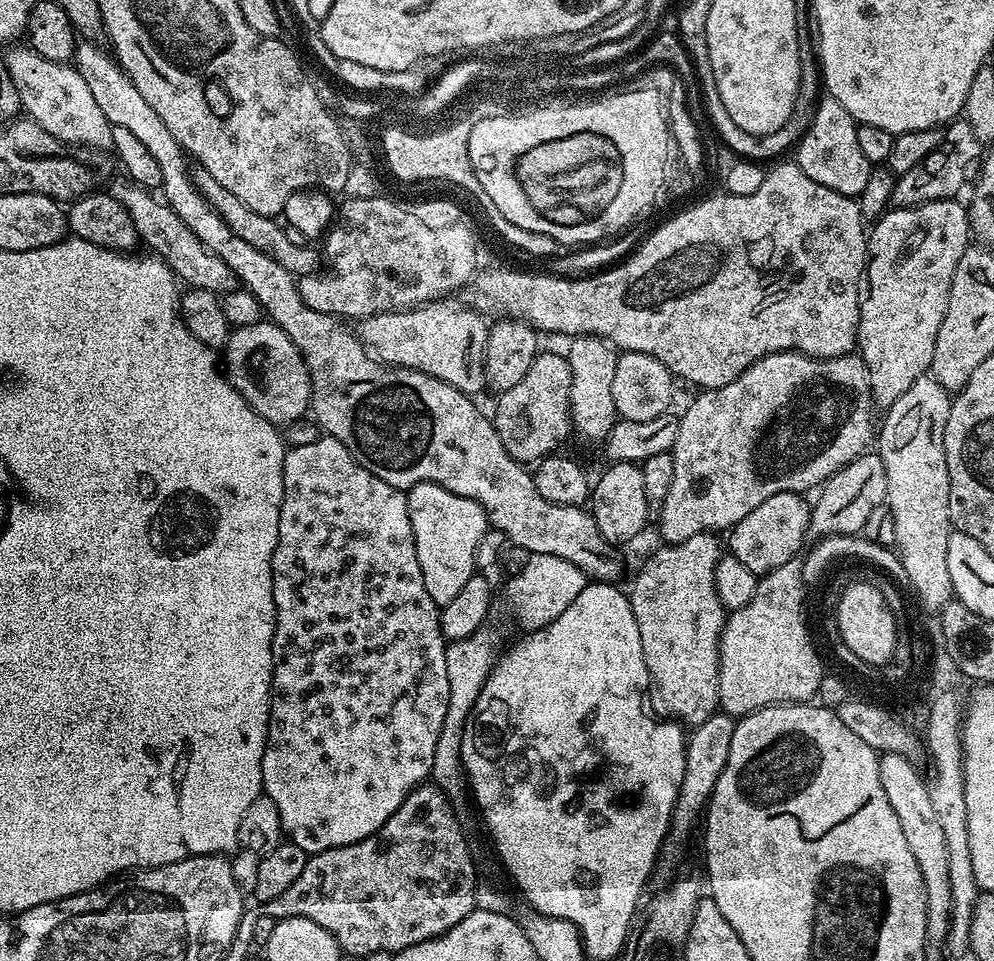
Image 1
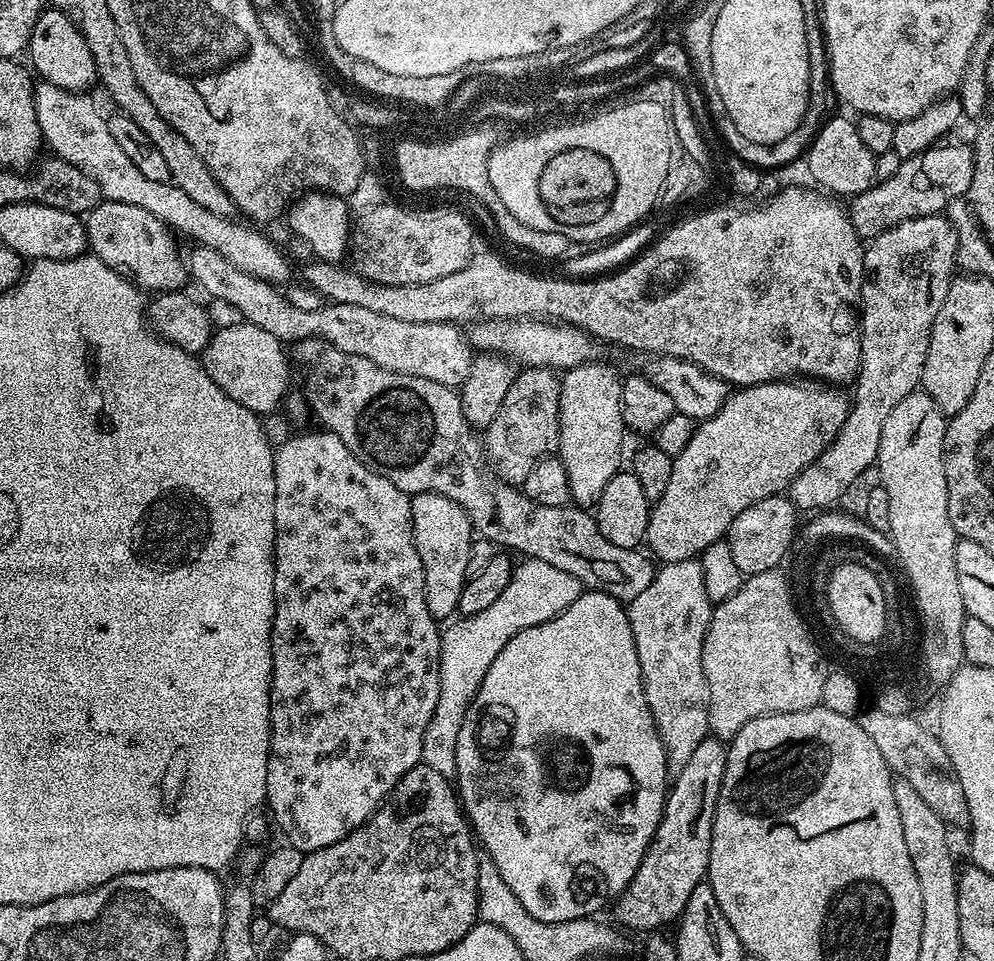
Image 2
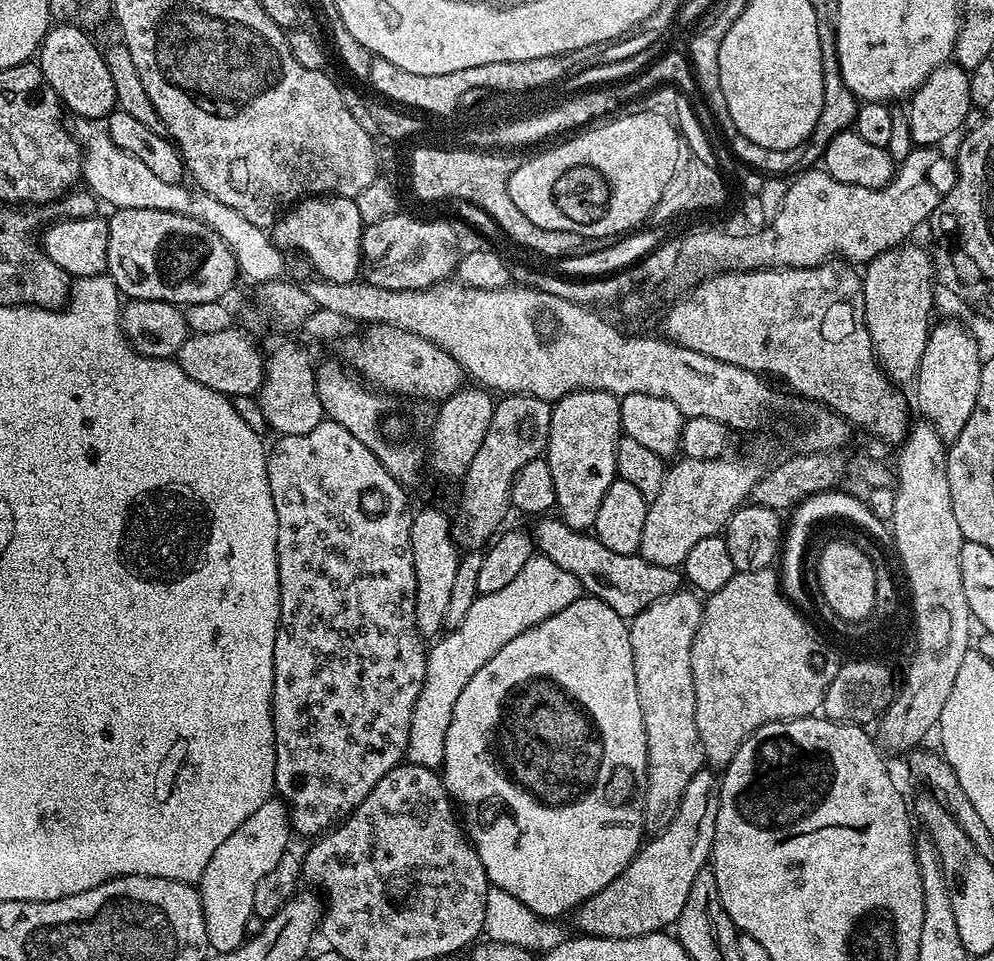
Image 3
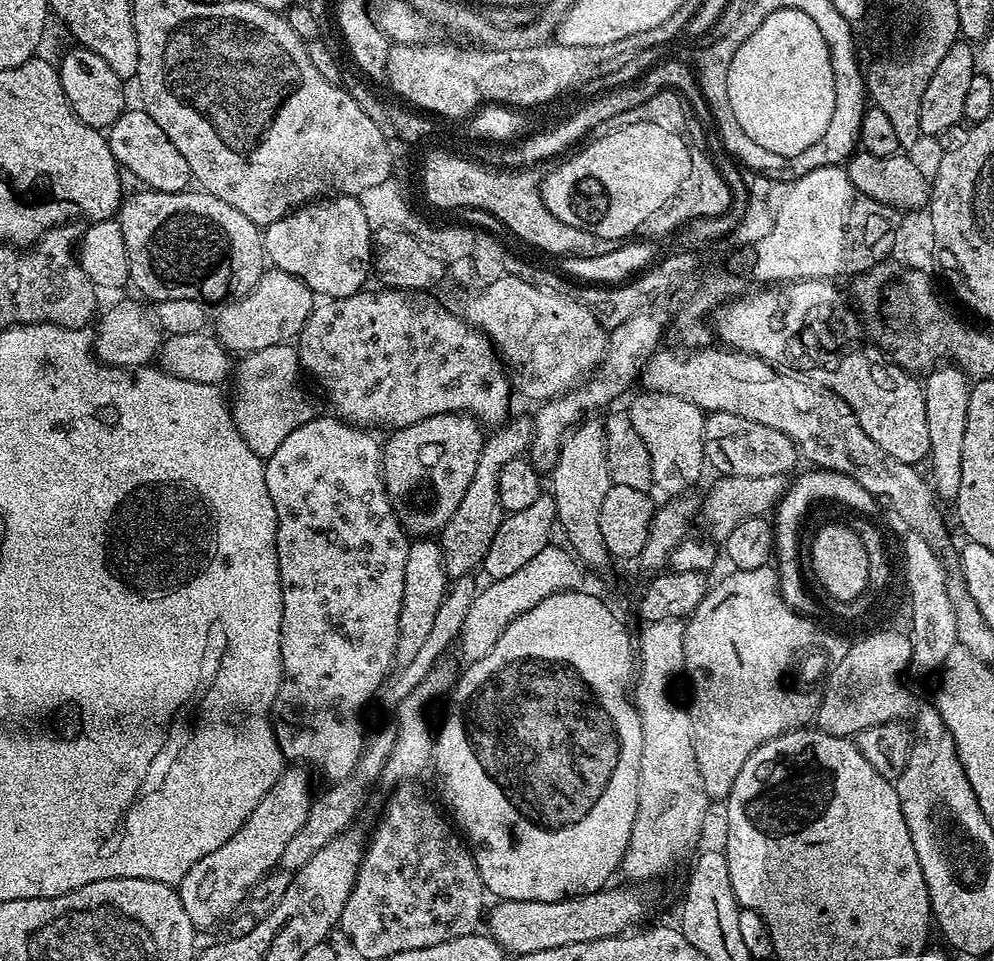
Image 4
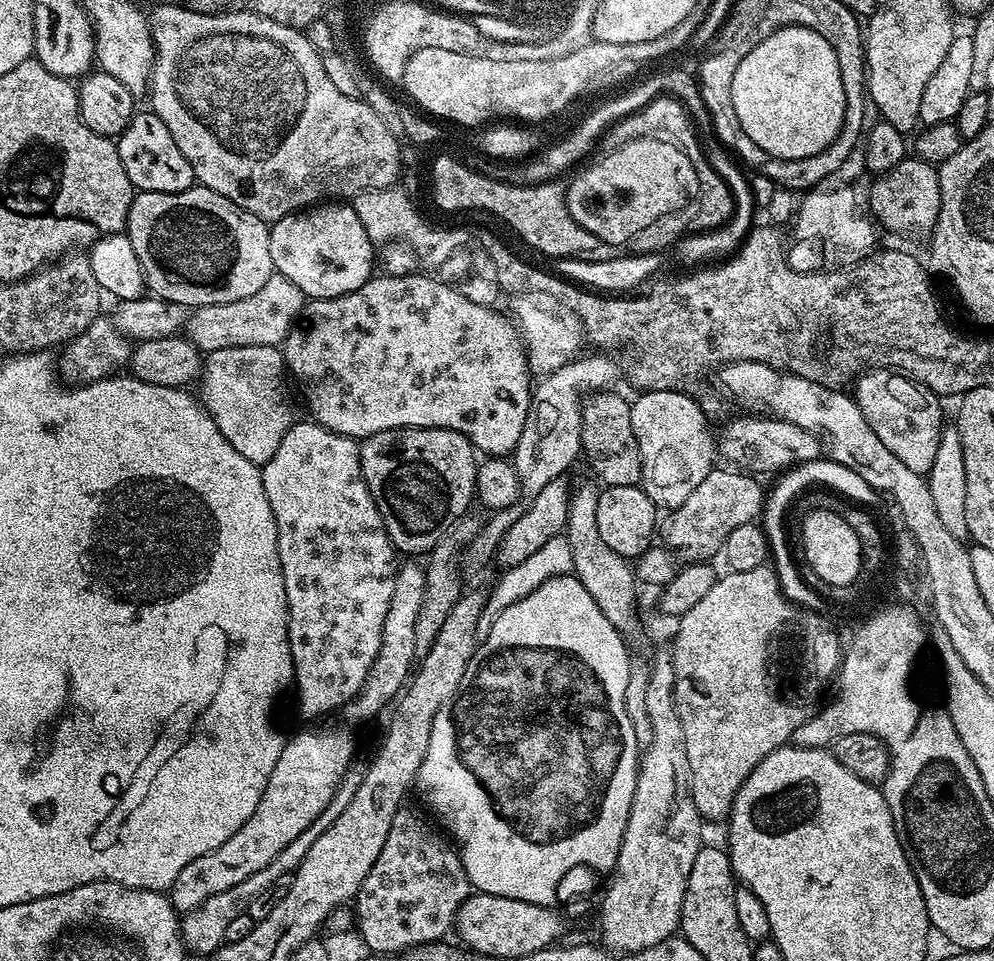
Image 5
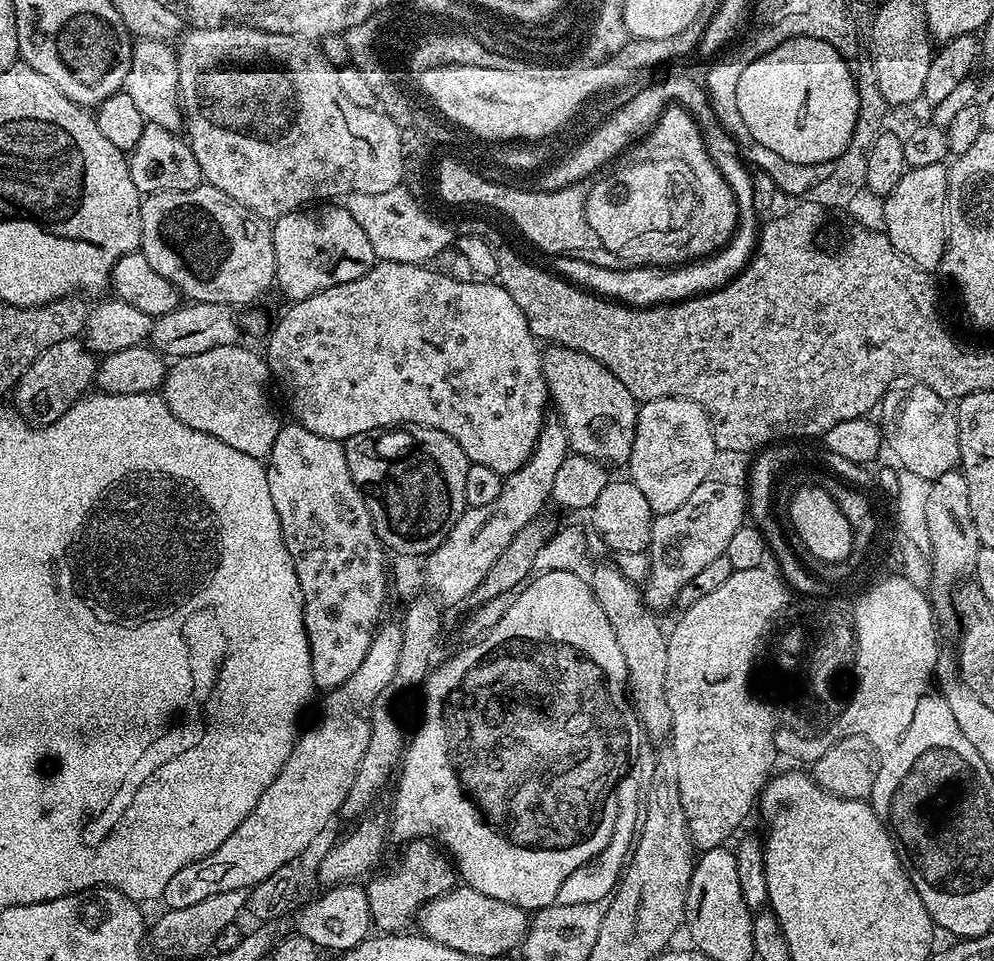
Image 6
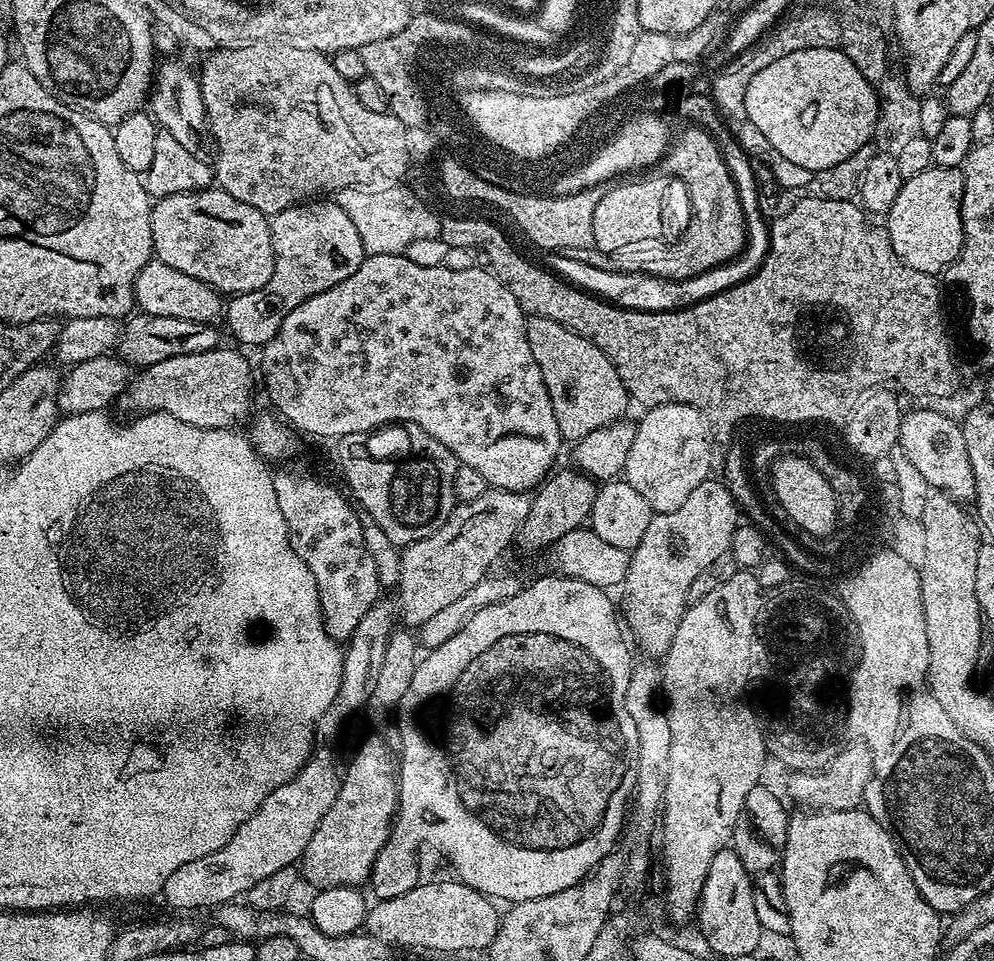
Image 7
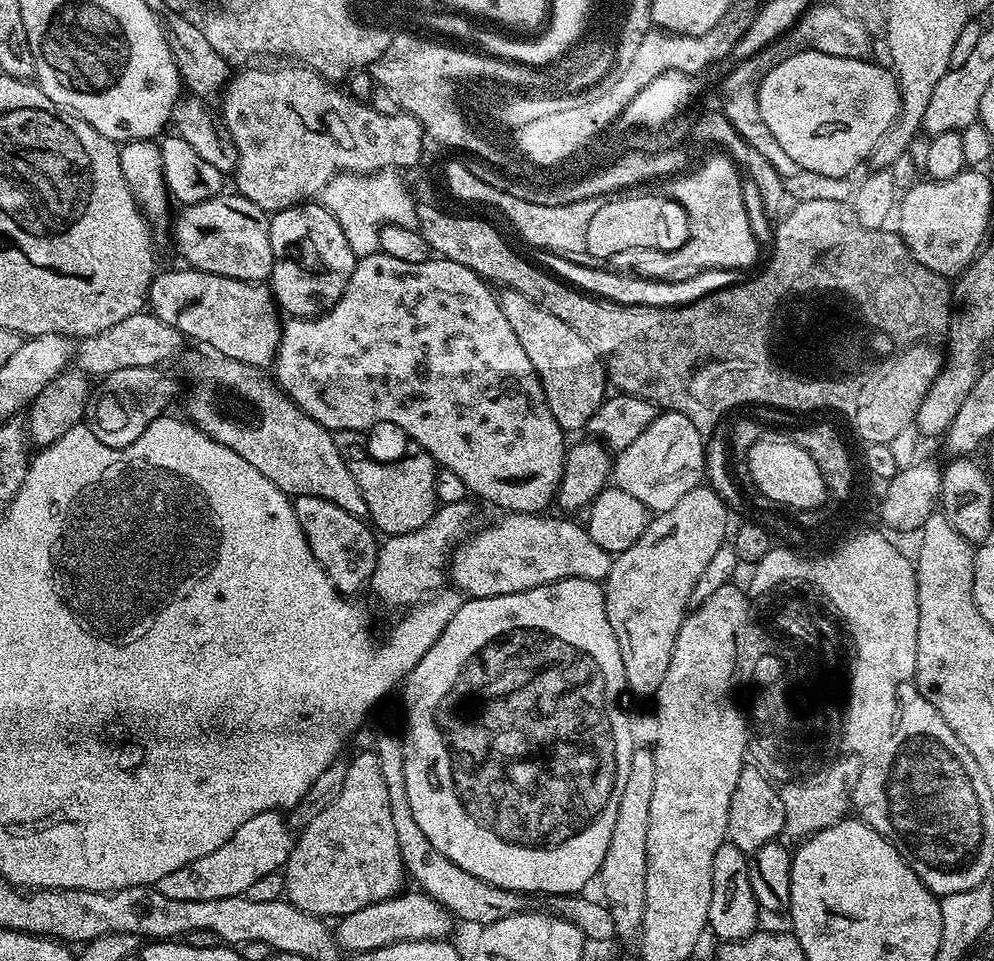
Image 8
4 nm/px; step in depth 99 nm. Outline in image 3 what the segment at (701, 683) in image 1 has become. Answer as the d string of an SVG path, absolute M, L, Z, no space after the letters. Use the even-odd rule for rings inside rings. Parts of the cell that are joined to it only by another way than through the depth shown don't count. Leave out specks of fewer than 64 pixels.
M695 591L671 592L631 617L628 626L638 703L642 705L646 722L648 747L644 827L652 834L662 831L674 814L678 814L682 794L686 794L686 782L690 782L690 778L706 764L698 734L694 678L690 670L690 650L700 625L701 611L702 600Z

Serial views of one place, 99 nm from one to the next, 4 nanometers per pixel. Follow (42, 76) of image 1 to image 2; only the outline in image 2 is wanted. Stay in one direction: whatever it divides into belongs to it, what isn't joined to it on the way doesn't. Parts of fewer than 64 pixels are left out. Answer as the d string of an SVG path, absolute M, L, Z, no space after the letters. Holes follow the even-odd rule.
M43 82L35 85L32 97L36 107L36 117L40 134L45 145L53 148L59 159L70 162L70 166L78 166L94 182L98 182L101 197L114 202L126 202L130 206L142 206L142 210L150 210L154 218L158 218L169 228L190 236L196 244L205 244L210 250L218 250L226 262L234 262L238 270L244 270L254 278L264 280L267 284L284 286L294 272L288 269L288 260L263 236L255 232L247 223L235 224L235 219L219 216L203 206L198 206L184 191L171 182L153 182L145 178L142 170L130 162L130 158L118 146L118 142L110 135L105 113L96 109L94 101L88 94L71 92L53 84Z

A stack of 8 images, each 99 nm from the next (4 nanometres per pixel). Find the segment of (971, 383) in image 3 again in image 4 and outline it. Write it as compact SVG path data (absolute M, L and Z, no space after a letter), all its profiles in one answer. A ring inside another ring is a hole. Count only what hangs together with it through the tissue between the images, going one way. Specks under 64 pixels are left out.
M937 366L927 373L923 381L926 402L926 427L930 429L930 450L927 463L932 464L930 483L941 501L955 501L962 483L962 438L966 438L966 410L970 391L969 377L955 367Z

